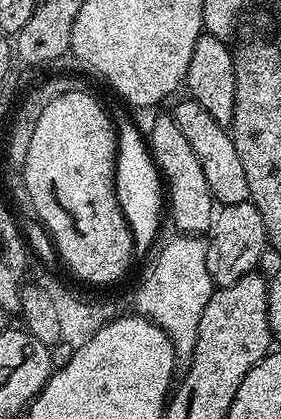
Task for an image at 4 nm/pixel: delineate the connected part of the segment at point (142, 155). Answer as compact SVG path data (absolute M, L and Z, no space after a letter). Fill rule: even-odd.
M117 116L117 197L119 206L129 223L133 235L133 247L138 253L145 252L153 244L161 228L163 216L163 177L149 154L146 137L133 125L129 116Z

